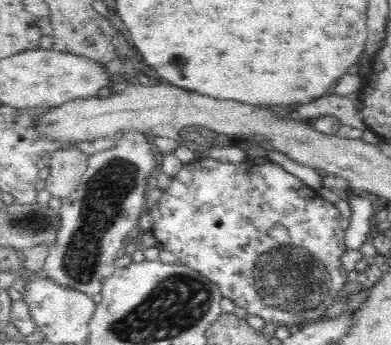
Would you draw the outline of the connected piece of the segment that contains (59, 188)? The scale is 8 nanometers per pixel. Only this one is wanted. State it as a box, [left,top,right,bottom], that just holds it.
[45,150,88,198]

